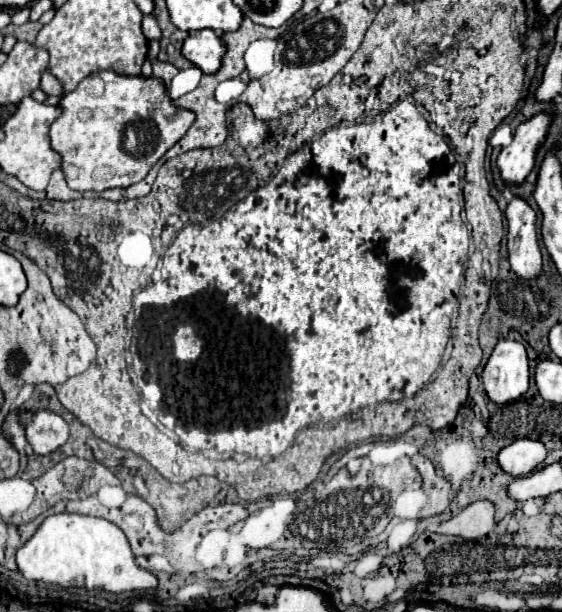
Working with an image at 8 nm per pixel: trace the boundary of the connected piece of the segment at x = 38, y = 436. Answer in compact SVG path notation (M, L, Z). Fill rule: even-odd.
M38 411L26 425L26 439L34 453L48 455L68 439L68 423L54 411Z

